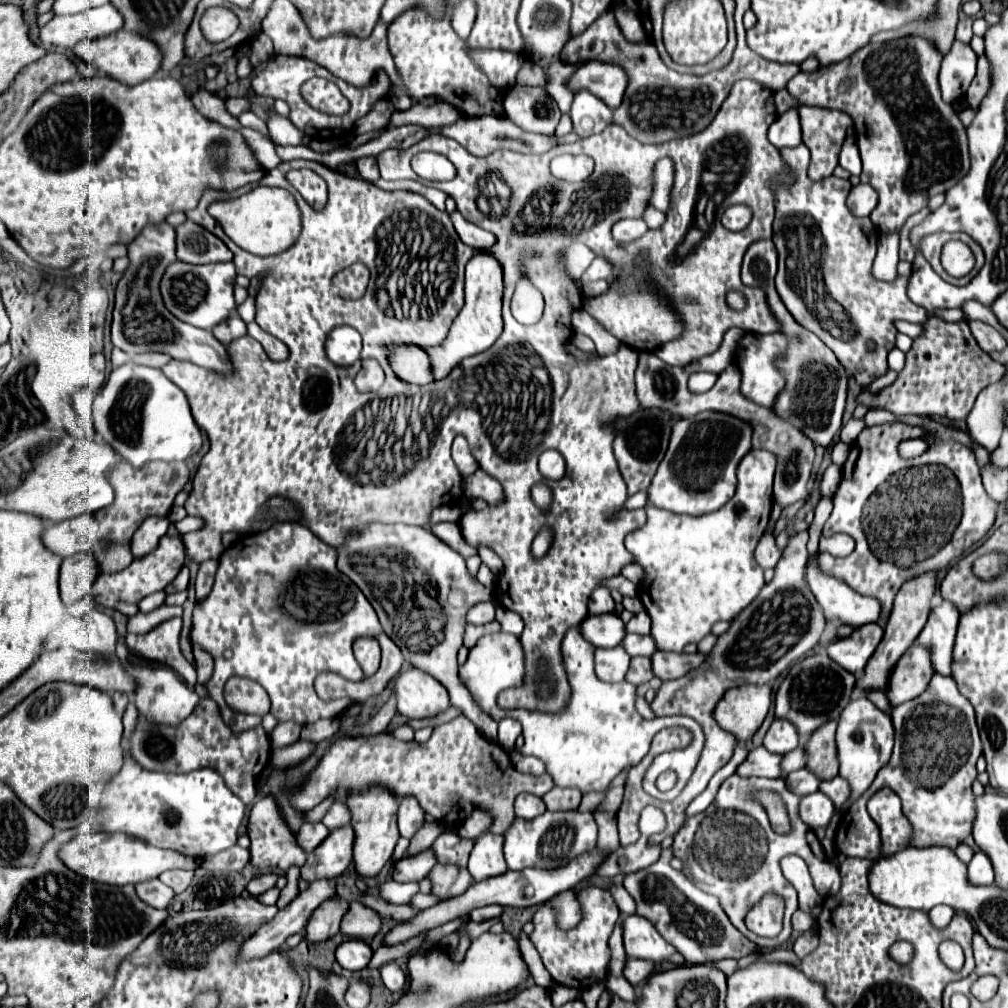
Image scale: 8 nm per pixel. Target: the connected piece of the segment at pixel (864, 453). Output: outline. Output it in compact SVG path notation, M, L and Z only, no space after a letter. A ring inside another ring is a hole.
M904 423L868 427L858 435L842 467L842 481L834 493L834 511L822 531L824 537L848 533L856 541L856 549L844 559L820 553L818 561L826 573L840 577L858 593L880 599L884 613L890 613L892 601L906 581L920 573L942 573L948 569L952 561L986 537L994 519L996 503L990 503L982 487L980 469L971 449L952 441L934 441L921 427ZM904 439L926 439L930 447L924 455L904 461L898 457L898 443ZM908 465L908 503L898 507L898 503L872 499L892 473Z

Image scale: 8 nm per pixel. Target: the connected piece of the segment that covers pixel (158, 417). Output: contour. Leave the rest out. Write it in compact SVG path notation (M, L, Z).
M124 363L96 393L94 425L98 435L134 467L150 461L186 461L202 449L202 433L192 419L186 395L154 367Z

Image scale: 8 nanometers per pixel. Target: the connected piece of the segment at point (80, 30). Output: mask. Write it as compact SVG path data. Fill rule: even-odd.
M106 3L74 15L56 15L42 27L40 39L44 45L72 49L82 39L98 39L98 35L110 35L122 27L122 13L112 3Z

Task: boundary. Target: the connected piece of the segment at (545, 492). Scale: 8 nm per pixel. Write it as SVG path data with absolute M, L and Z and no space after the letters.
M536 483L532 487L532 499L534 499L534 503L536 503L538 509L542 509L542 511L550 509L550 505L552 505L552 499L550 499L552 495L550 493L552 493L550 487L544 485L544 483Z

